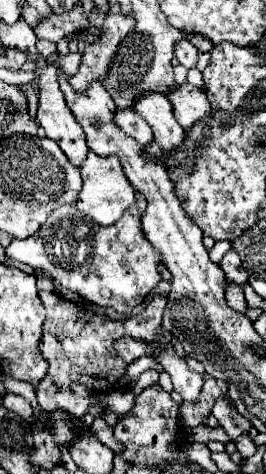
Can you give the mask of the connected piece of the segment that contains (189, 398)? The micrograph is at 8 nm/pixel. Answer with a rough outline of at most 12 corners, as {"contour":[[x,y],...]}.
{"contour":[[171,344],[155,358],[171,376],[175,392],[185,402],[197,402],[203,376],[191,372]]}

